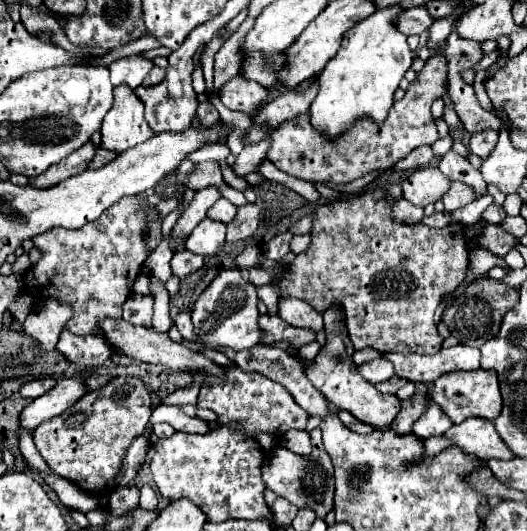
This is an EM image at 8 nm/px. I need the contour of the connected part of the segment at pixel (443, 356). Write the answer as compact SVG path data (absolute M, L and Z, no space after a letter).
M455 345L449 349L441 349L431 357L423 355L401 355L401 353L389 353L387 359L393 361L395 373L407 381L421 381L421 383L433 383L443 373L449 371L475 371L479 369L481 353L479 349L467 347L467 345Z

